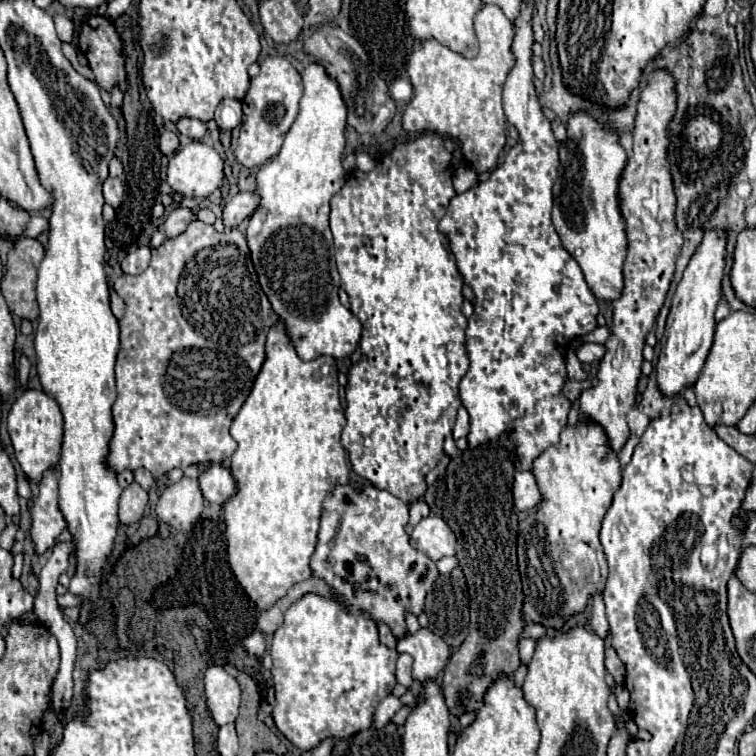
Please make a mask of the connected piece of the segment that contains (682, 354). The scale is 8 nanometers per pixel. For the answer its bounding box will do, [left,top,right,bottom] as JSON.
[656,229,726,397]

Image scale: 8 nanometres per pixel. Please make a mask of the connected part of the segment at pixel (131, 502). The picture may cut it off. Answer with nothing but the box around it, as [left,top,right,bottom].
[120,481,148,525]

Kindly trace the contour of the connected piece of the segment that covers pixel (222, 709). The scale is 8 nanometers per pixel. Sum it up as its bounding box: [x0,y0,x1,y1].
[204,665,240,727]

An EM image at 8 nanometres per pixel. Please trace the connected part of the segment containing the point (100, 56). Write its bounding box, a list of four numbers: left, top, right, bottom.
[78,17,126,91]

